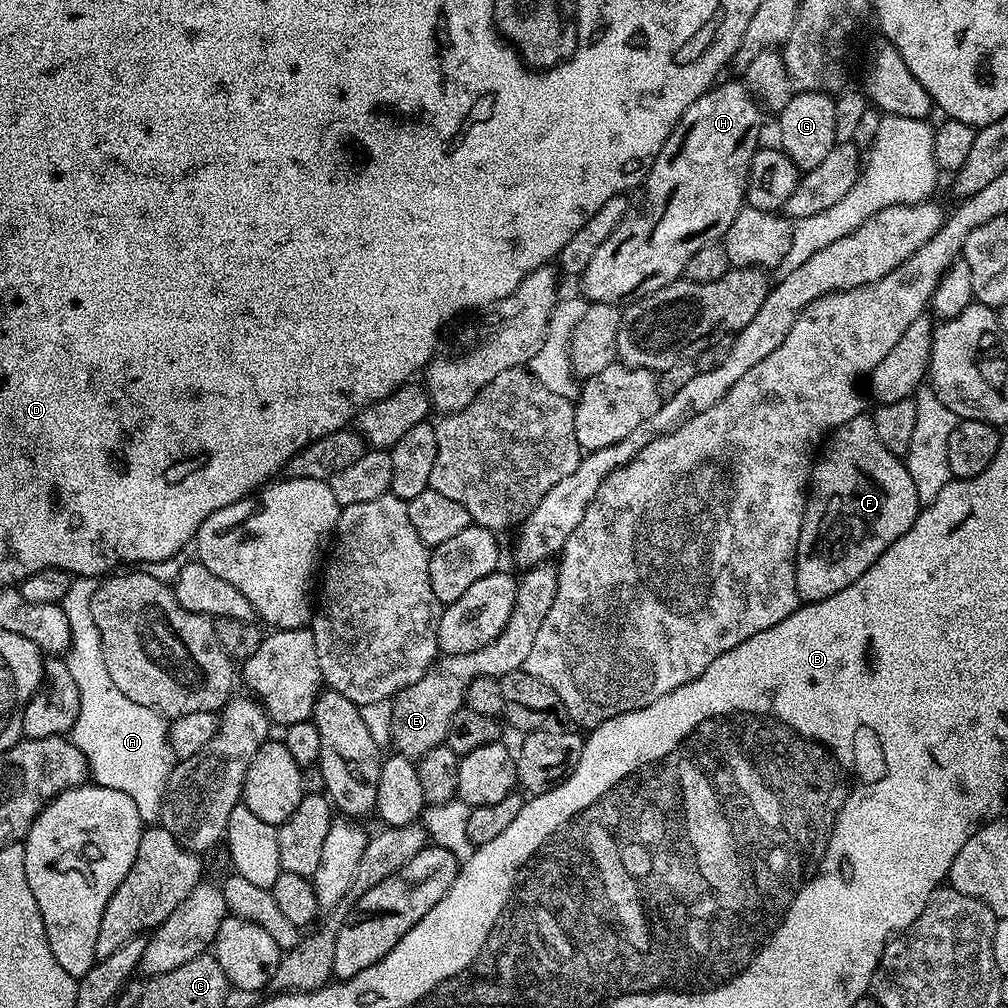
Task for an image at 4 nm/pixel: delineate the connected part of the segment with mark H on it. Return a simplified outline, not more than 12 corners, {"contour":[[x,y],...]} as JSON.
{"contour":[[690,102],[586,266],[620,306],[684,276],[746,204],[762,108]]}

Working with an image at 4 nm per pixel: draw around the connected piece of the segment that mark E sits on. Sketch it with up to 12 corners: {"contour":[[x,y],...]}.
{"contour":[[548,562],[519,577],[506,630],[441,655],[392,700],[390,744],[419,758],[447,741],[479,676],[523,669],[558,594]]}

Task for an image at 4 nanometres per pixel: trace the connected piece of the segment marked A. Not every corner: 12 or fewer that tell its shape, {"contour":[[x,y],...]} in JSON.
{"contour":[[77,576],[62,607],[78,686],[70,739],[95,783],[160,818],[170,724],[106,670]]}

